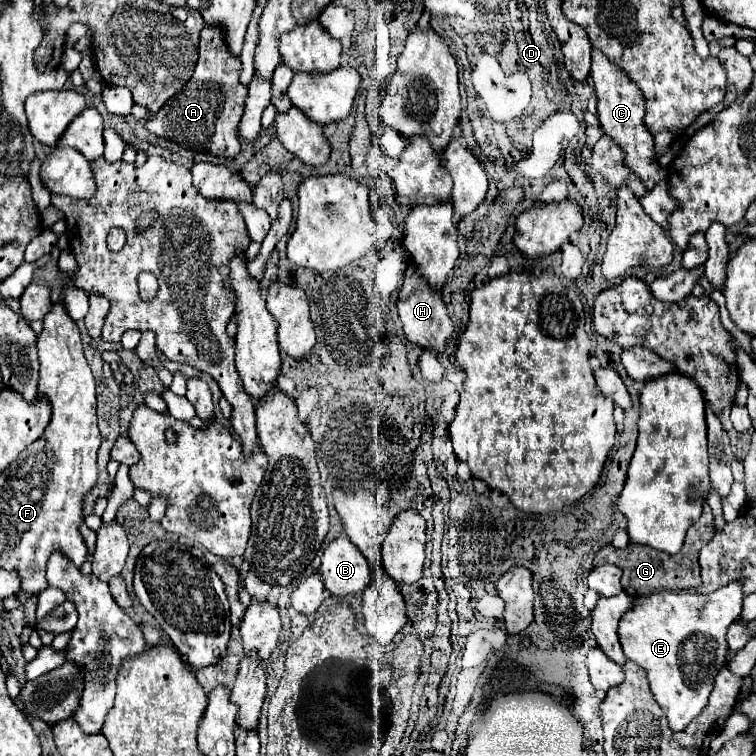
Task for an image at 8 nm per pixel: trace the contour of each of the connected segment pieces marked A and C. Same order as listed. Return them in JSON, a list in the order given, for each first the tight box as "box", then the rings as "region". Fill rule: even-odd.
[{"box":[148,25,246,157],"region":[[[206,25],[200,33],[200,59],[196,63],[192,79],[184,89],[160,109],[160,113],[150,115],[148,131],[158,137],[176,141],[194,151],[206,151],[212,155],[234,157],[240,153],[238,127],[244,111],[246,87],[240,83],[242,61],[230,53],[224,29],[218,25]]]},{"box":[592,49,664,189],"region":[[[592,49],[592,71],[594,79],[594,91],[598,95],[598,121],[606,129],[606,133],[626,151],[626,165],[644,181],[648,189],[656,185],[656,181],[662,181],[664,171],[660,171],[660,165],[656,163],[654,155],[654,139],[648,133],[644,125],[644,93],[638,89],[636,83],[630,81],[630,77],[600,49]]]}]

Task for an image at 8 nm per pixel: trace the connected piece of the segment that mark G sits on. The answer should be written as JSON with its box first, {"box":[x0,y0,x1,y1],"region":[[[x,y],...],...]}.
{"box":[594,501,714,597],"region":[[[704,501],[704,511],[702,517],[688,529],[686,541],[684,541],[684,553],[678,555],[668,555],[664,551],[656,551],[648,545],[636,545],[636,543],[628,543],[624,549],[616,549],[614,545],[604,545],[598,555],[594,557],[594,567],[604,565],[604,563],[612,563],[616,567],[622,569],[622,587],[628,595],[632,597],[648,597],[652,593],[658,591],[682,591],[682,589],[696,589],[702,581],[700,581],[700,567],[696,563],[696,555],[698,555],[698,547],[708,543],[710,537],[714,535],[714,525],[712,525],[712,511],[710,505]]]}

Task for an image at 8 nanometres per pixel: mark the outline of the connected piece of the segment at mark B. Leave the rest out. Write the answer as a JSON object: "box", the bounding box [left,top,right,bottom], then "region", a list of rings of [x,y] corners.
{"box":[320,535,370,595],"region":[[[340,535],[324,551],[320,575],[332,595],[362,595],[370,581],[370,565],[360,549]]]}

